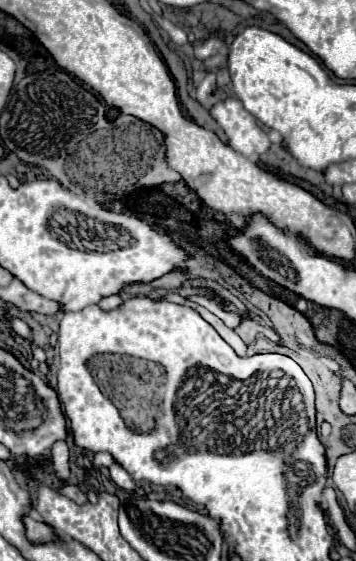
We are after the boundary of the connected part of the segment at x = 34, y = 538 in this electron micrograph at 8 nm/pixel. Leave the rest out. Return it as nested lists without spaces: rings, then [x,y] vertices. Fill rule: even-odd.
[[[23,516],[23,526],[25,526],[25,536],[31,544],[47,544],[61,540],[49,524],[41,520],[33,520],[31,516]]]

